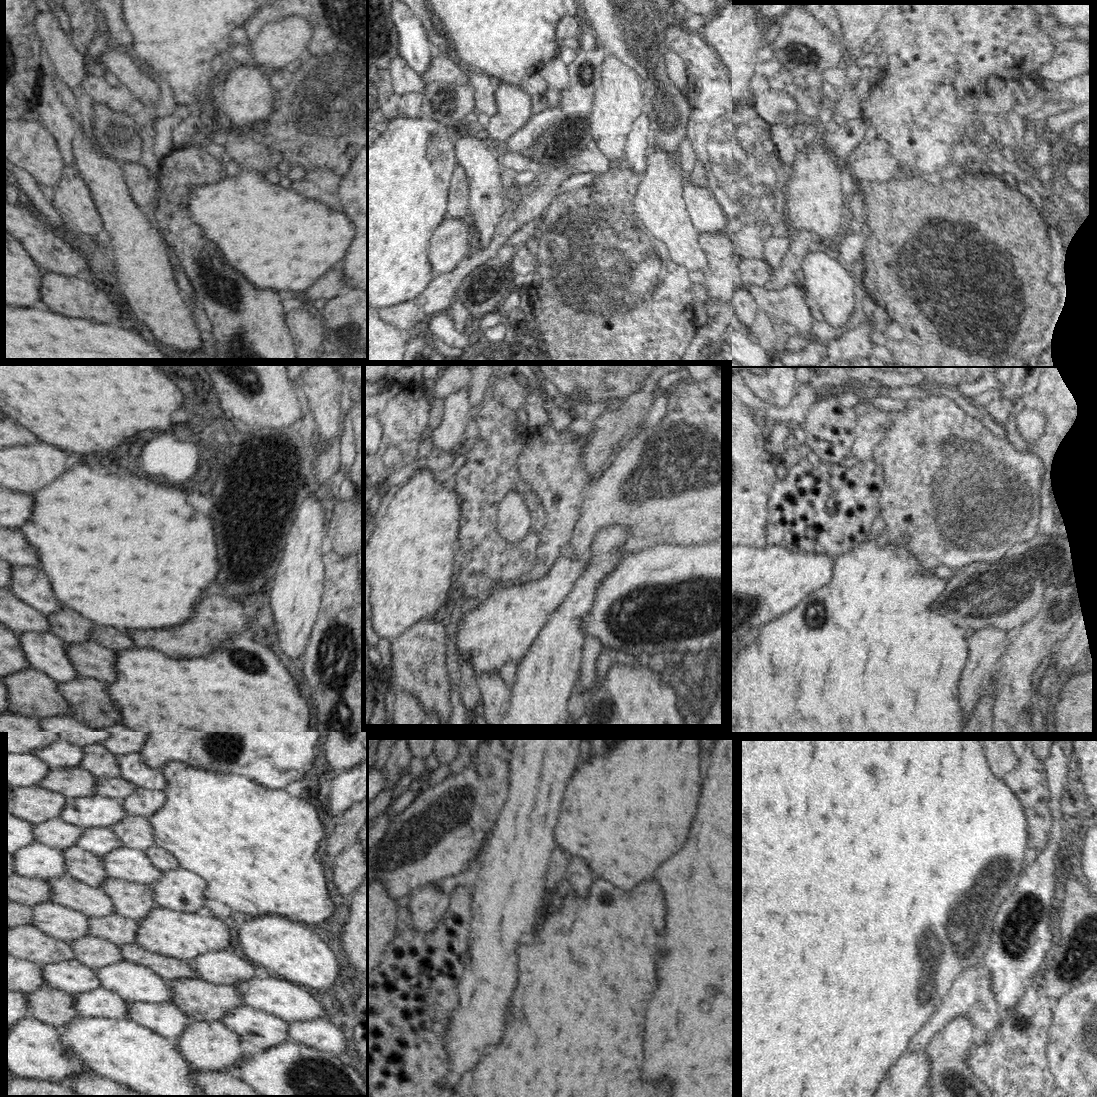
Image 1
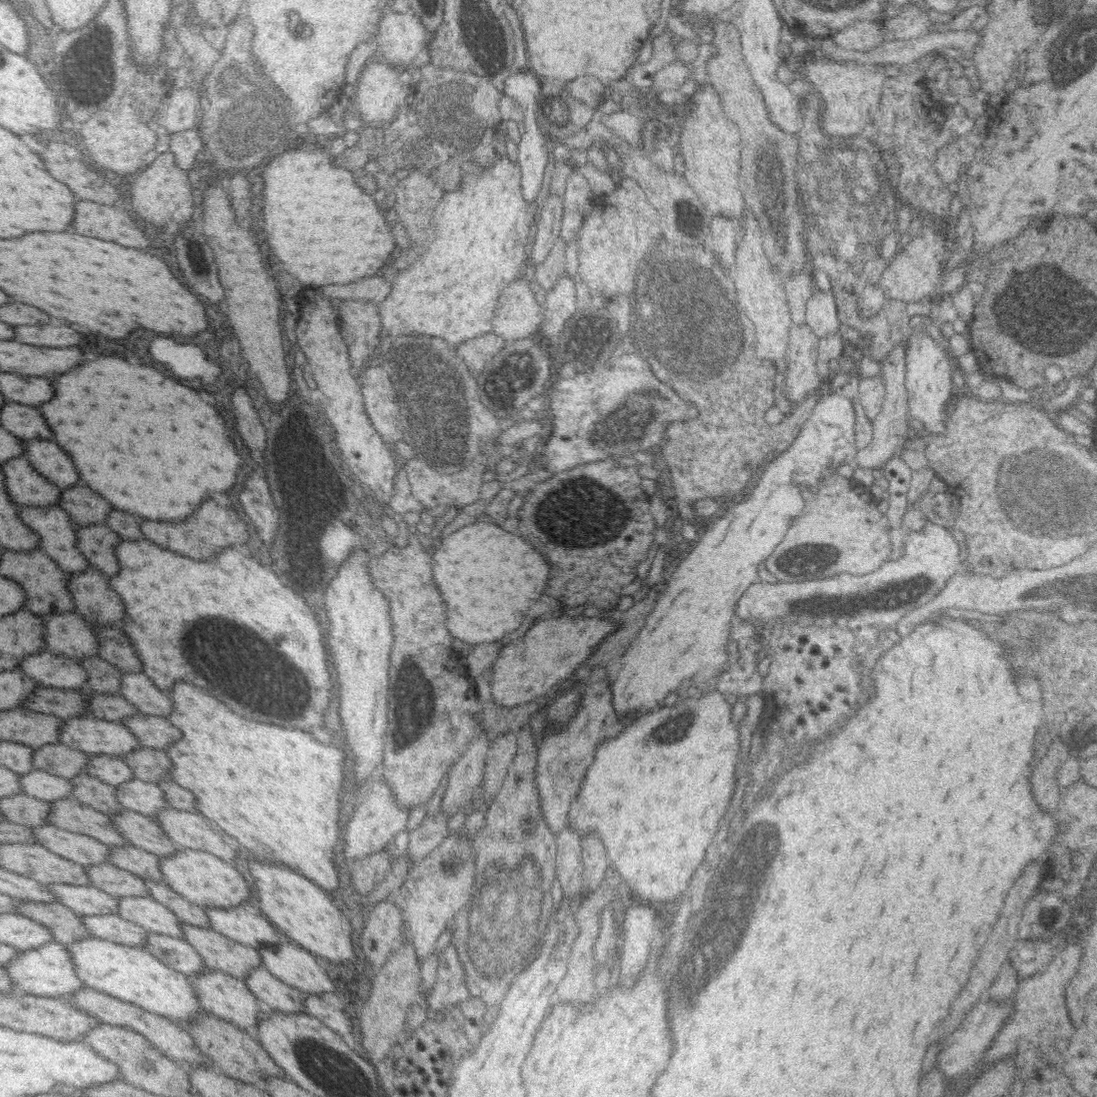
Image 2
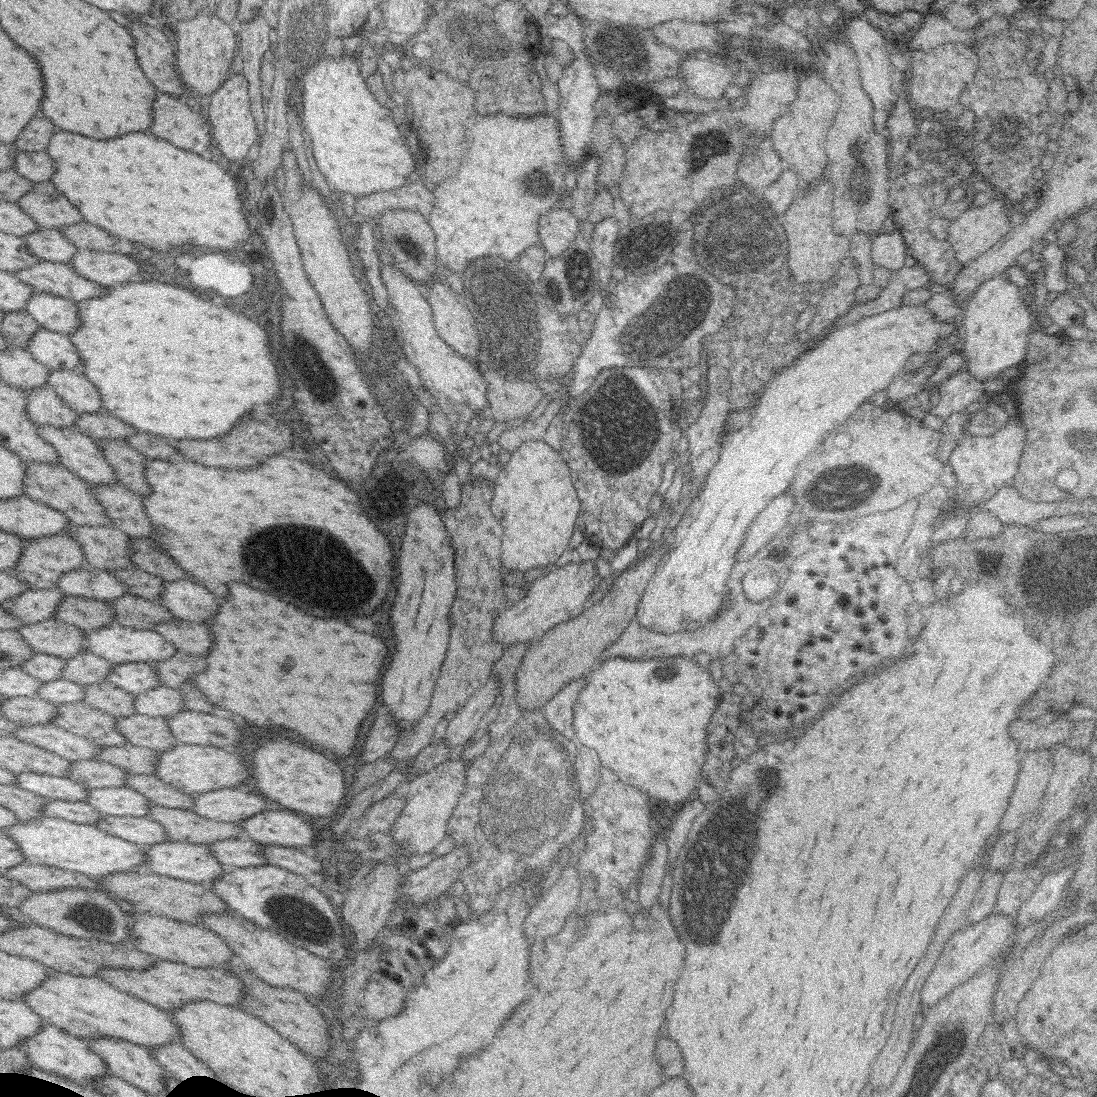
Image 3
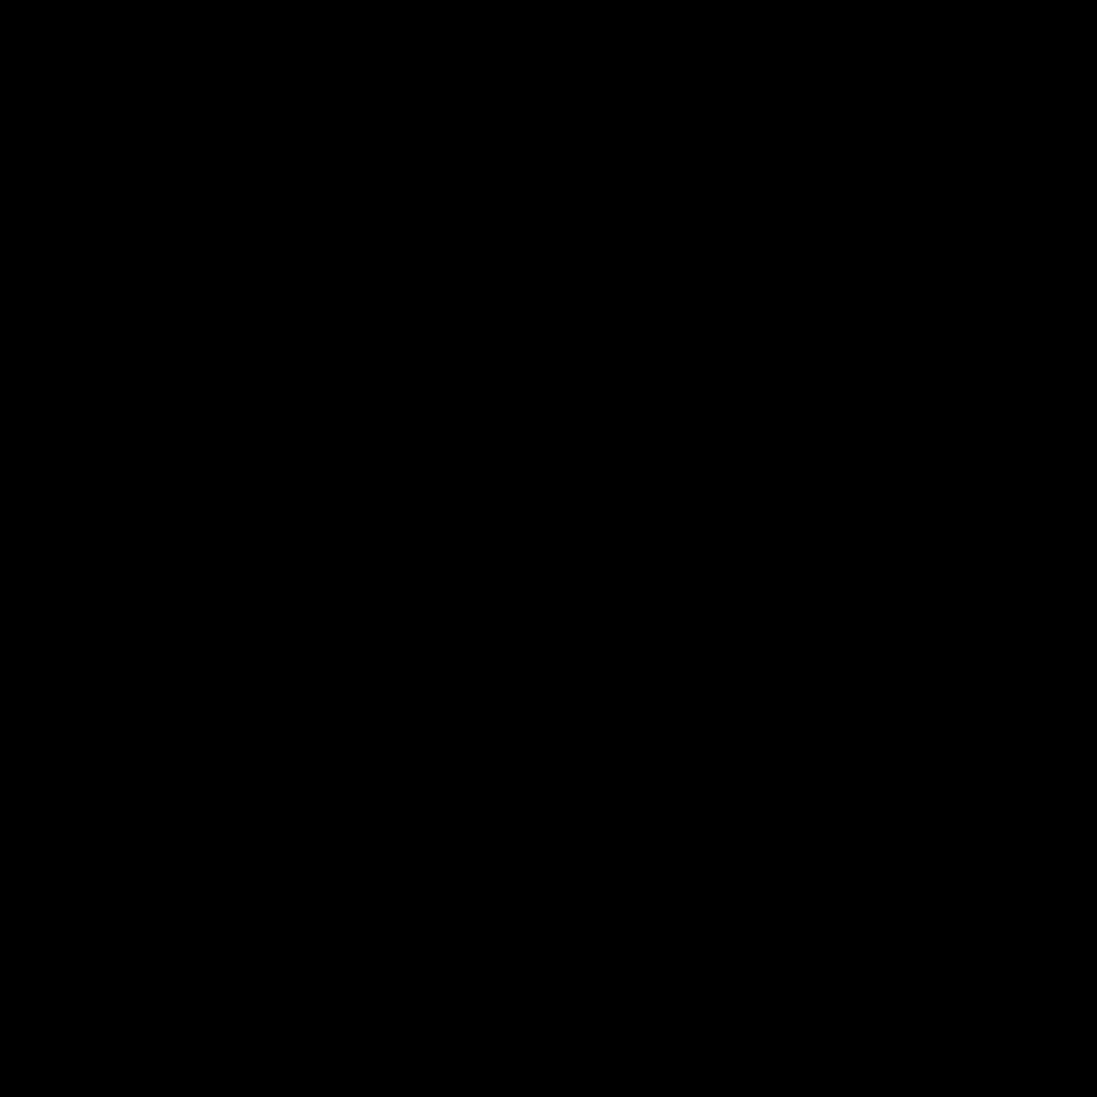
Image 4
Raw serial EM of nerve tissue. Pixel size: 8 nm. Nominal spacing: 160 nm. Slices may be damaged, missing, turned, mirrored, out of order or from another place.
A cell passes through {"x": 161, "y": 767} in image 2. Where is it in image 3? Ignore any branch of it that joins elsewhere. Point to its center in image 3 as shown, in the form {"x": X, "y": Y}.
{"x": 174, "y": 671}

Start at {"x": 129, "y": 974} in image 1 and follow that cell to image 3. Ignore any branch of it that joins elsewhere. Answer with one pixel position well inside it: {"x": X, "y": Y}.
{"x": 113, "y": 801}

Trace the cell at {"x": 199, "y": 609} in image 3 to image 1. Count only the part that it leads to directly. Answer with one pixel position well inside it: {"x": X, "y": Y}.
{"x": 132, "y": 770}

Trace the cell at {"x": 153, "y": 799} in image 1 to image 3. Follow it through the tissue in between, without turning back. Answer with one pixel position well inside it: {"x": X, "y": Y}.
{"x": 190, "y": 637}

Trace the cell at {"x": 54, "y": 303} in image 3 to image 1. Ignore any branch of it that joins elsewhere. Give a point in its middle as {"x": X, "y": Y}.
{"x": 3, "y": 508}

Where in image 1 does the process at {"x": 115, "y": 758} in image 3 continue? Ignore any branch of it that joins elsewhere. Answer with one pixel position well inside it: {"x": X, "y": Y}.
{"x": 115, "y": 928}

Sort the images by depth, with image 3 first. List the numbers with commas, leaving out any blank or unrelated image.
3, 2, 1

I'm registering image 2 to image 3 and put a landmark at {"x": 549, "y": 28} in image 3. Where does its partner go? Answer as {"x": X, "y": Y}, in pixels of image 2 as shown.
{"x": 511, "y": 104}

